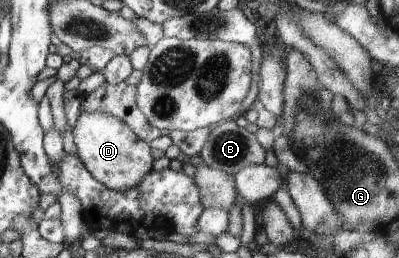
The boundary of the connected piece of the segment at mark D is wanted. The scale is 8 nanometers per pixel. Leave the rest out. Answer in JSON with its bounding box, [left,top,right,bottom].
[72,111,154,191]

